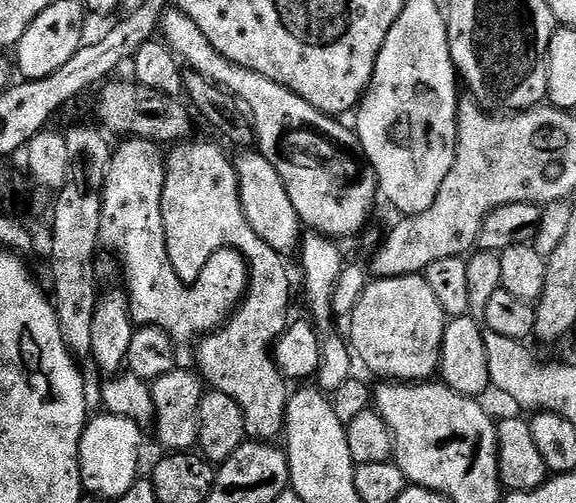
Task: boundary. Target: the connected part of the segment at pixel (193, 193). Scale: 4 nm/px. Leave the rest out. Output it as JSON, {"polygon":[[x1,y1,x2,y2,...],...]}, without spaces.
{"polygon":[[188,139,182,143,176,144,174,148,168,152,165,157,165,172,163,174,163,198,161,199,161,207,163,208,163,238,167,244,167,254,171,260,171,266,175,272,176,277,180,282,190,283,199,276,200,273,207,269,209,259,214,253,220,253,223,249,235,249,240,255,247,261,247,294,243,296,242,302,238,309,231,314,229,320,222,327,215,330,213,333,206,334,198,342,199,345,199,366,197,366,198,372,201,374,202,380,206,382,208,386,214,392,224,393,229,395,229,399,233,399,233,403,237,403,237,407,241,407,243,412,243,418,245,419,245,427,247,428,247,437,256,441,262,441,264,443,271,443,276,440,275,436,282,434,285,429,285,422,287,420,287,399,289,396,289,388,287,389,288,382,285,380,282,373,279,372,279,368,275,366,275,359,273,356,273,346,280,337,283,336,283,332,288,327,289,316,287,312,291,309,291,277,287,274,287,265,285,262,284,254,273,251,273,247,269,247,269,243,265,243,265,239,261,239,257,235,257,231,253,231,253,227,249,227,249,223,245,219,243,209,241,207,241,199,239,198,239,180,235,174,235,167,232,158,226,157,217,146,211,141,195,141,196,139]]}

